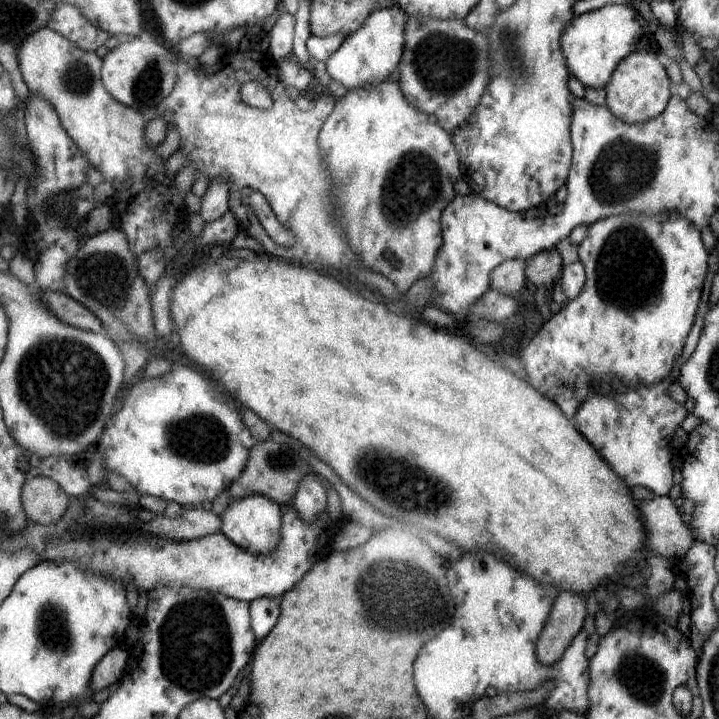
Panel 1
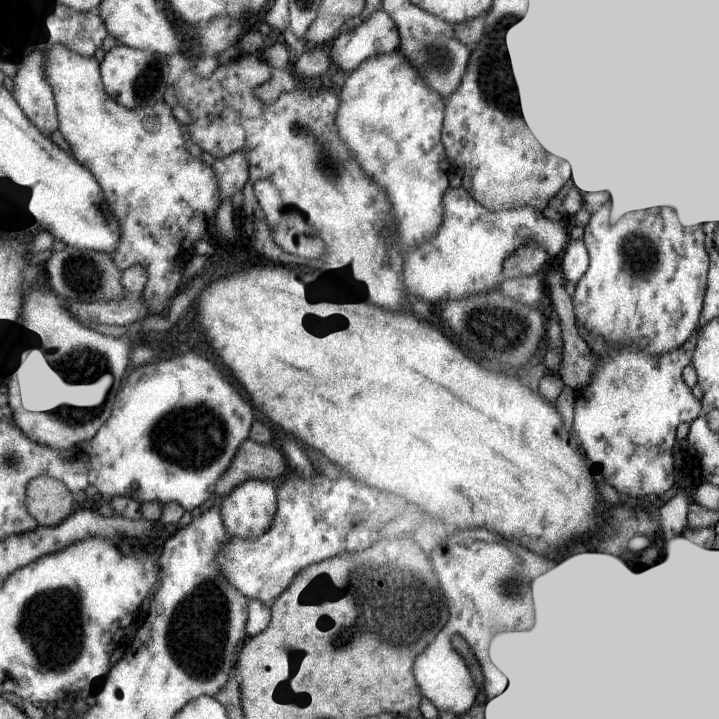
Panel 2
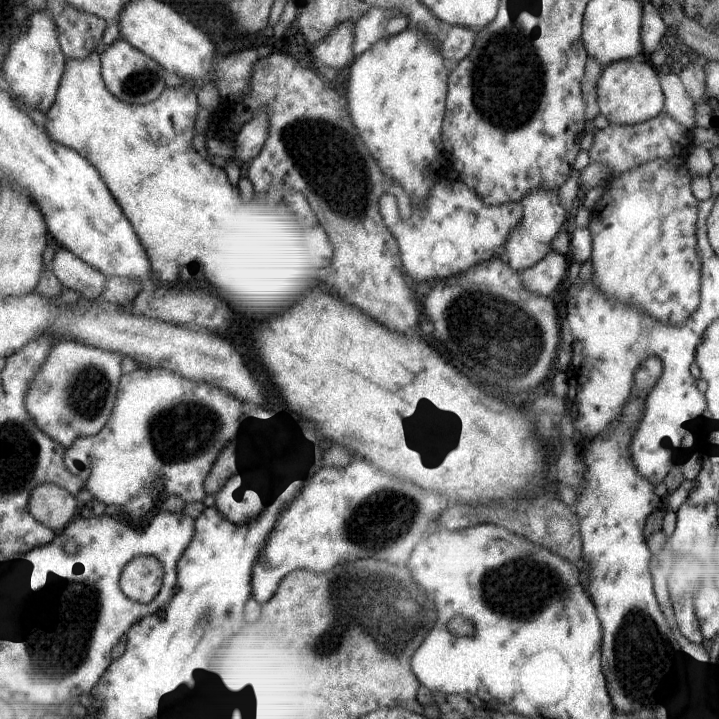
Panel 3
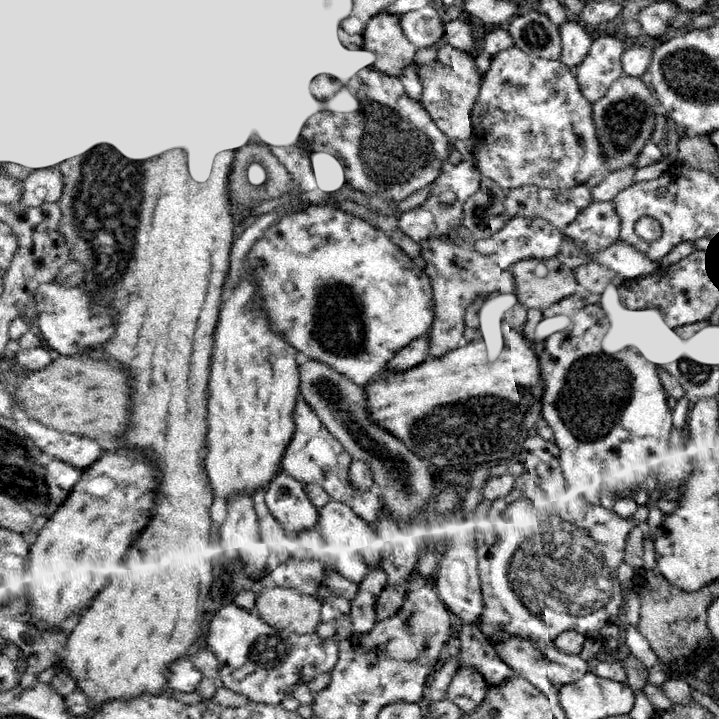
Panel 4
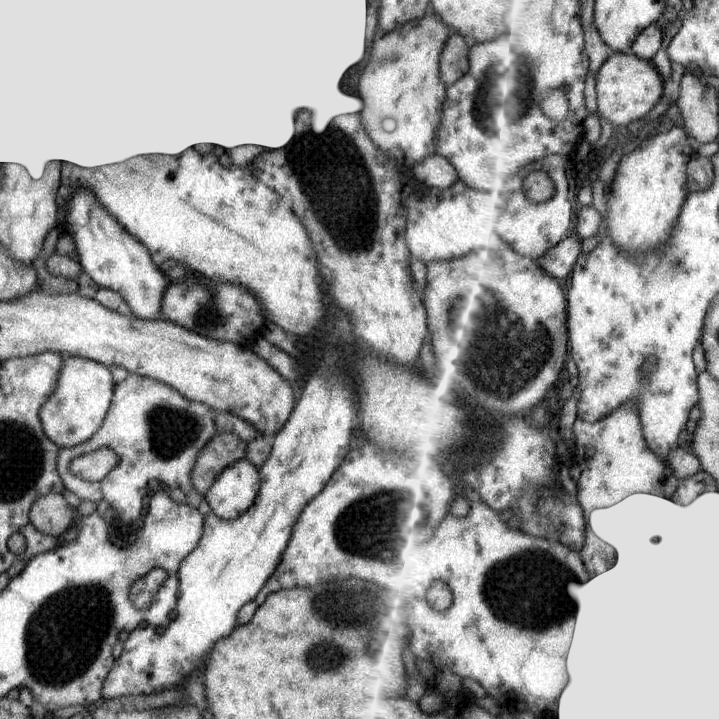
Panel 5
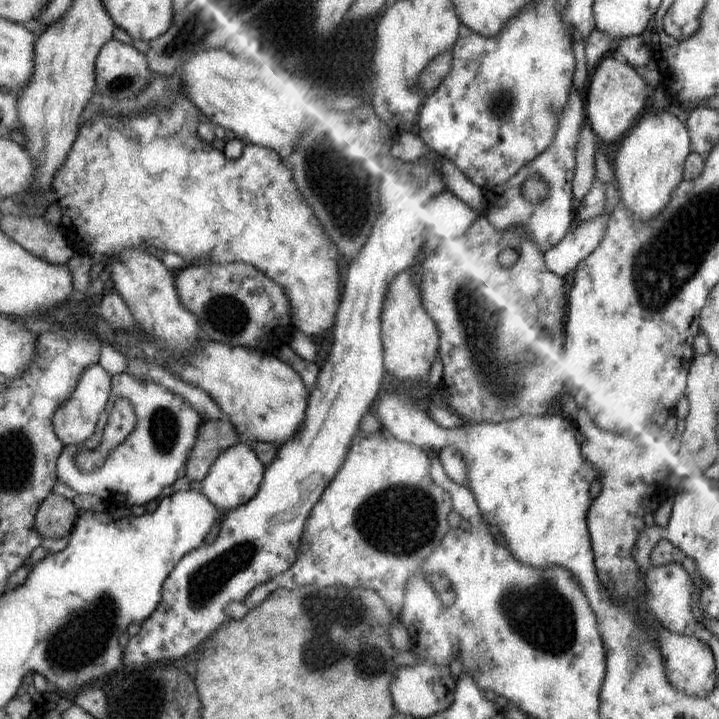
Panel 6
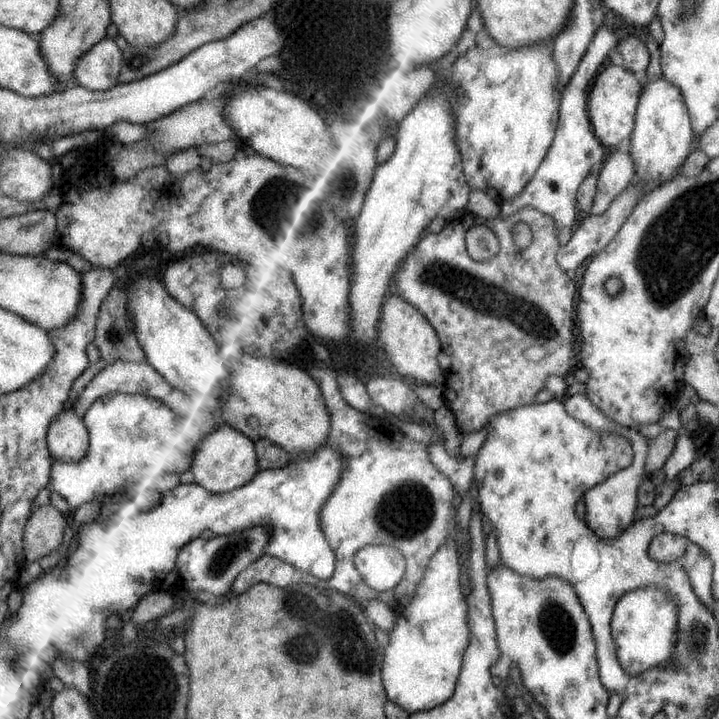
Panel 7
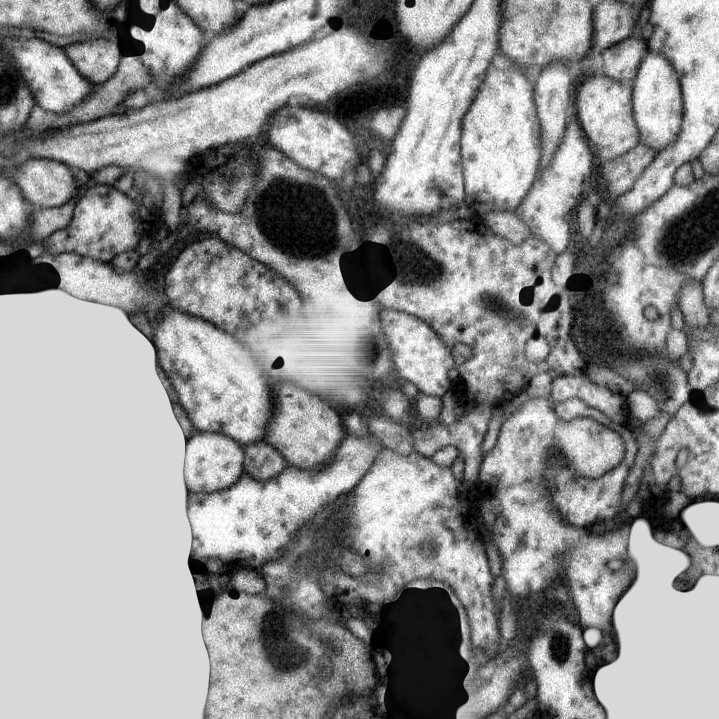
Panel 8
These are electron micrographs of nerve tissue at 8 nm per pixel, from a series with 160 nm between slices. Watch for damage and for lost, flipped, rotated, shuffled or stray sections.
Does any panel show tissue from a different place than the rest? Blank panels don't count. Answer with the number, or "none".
4

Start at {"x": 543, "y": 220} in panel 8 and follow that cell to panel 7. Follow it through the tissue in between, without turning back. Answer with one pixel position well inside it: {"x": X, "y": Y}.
{"x": 576, "y": 152}

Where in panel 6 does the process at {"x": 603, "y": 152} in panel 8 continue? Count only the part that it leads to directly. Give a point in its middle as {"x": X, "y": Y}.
{"x": 615, "y": 96}

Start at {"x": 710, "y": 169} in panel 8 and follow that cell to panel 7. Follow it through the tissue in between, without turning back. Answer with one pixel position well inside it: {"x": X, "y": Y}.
{"x": 718, "y": 136}

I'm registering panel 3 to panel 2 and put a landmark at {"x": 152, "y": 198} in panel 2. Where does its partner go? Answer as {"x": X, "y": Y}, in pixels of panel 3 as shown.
{"x": 152, "y": 198}

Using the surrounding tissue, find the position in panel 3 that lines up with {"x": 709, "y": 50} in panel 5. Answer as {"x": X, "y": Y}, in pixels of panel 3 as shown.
{"x": 708, "y": 57}

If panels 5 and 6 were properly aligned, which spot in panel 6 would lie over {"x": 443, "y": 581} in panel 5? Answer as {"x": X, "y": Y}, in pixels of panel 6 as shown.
{"x": 446, "y": 592}

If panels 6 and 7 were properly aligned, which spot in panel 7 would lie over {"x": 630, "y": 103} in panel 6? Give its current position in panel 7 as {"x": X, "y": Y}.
{"x": 637, "y": 103}

